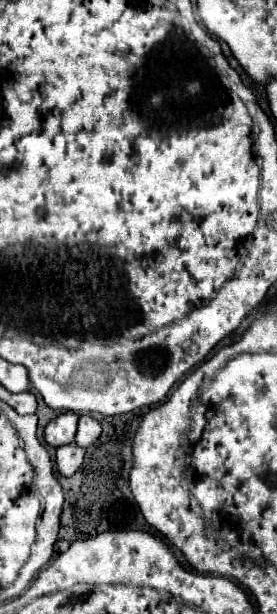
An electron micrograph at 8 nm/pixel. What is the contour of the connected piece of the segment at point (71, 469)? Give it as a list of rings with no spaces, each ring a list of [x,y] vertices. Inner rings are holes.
[[[68,443],[64,447],[58,447],[56,449],[56,467],[58,467],[58,473],[64,475],[64,477],[72,477],[82,461],[84,461],[84,449],[82,447],[76,447],[76,443]]]

